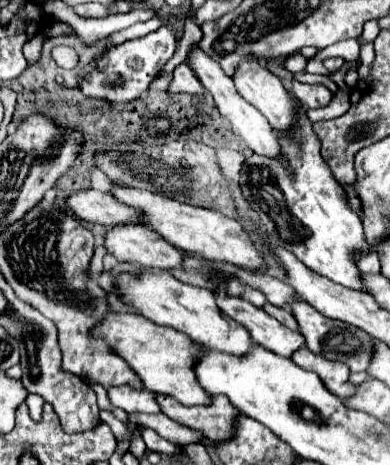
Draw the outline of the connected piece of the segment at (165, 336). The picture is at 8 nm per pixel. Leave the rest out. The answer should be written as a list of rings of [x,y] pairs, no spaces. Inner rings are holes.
[[[109,313],[103,325],[97,325],[91,335],[105,339],[111,349],[131,365],[131,369],[141,377],[143,385],[149,391],[171,395],[183,405],[211,403],[211,395],[199,385],[195,375],[195,365],[199,361],[201,347],[181,331],[151,323],[149,319],[143,319],[143,315]]]

